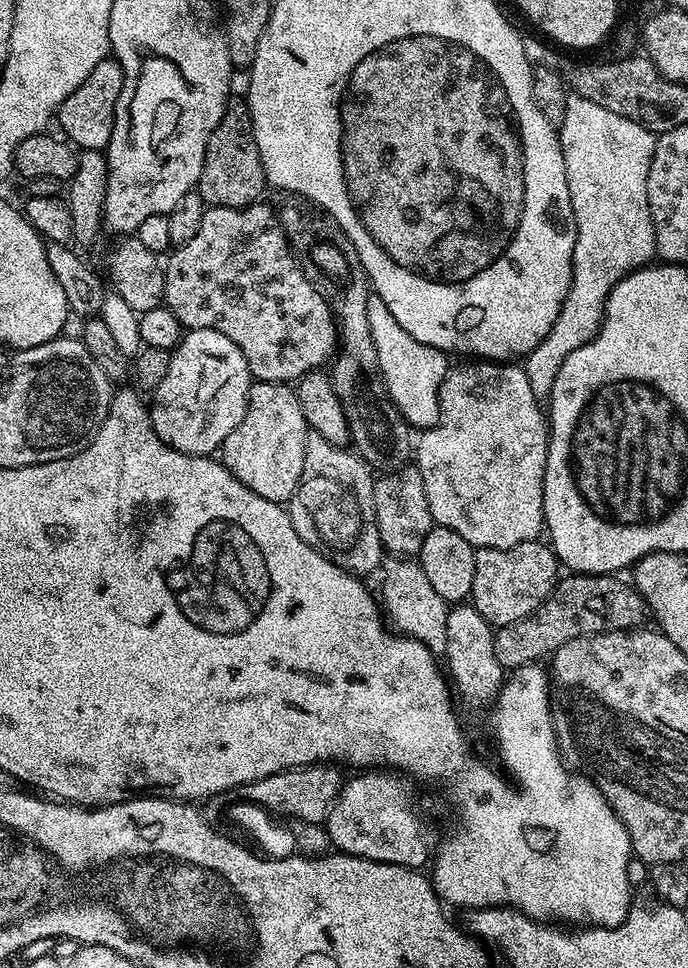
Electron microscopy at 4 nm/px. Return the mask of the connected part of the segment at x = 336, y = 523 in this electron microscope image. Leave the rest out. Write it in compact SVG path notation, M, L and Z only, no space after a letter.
M309 431L302 478L296 493L287 501L286 511L302 542L353 574L375 573L382 563L382 545L374 514L373 483L373 469L355 451L326 442L322 434Z

